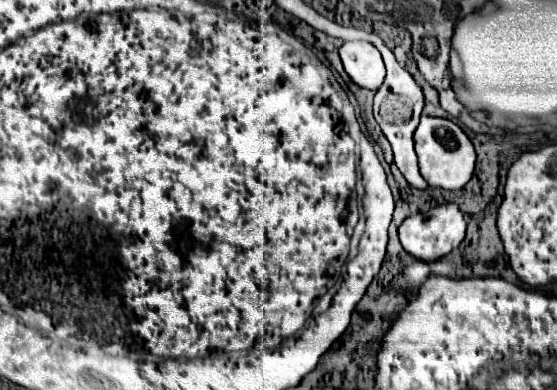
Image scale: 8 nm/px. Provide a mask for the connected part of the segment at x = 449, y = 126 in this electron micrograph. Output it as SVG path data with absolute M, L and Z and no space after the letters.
M423 115L415 131L415 151L419 157L419 169L431 187L441 187L449 191L461 189L473 175L475 169L475 149L465 131L451 119Z

